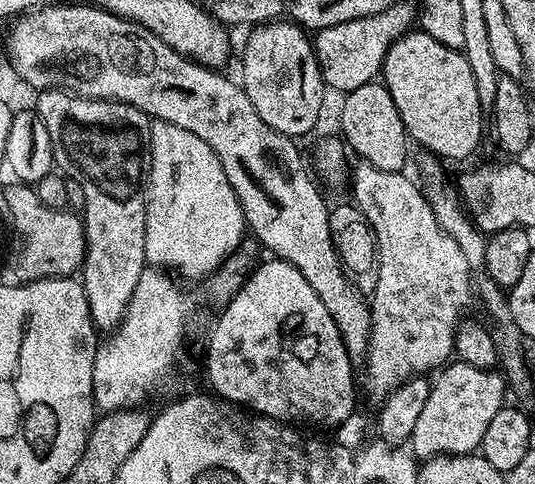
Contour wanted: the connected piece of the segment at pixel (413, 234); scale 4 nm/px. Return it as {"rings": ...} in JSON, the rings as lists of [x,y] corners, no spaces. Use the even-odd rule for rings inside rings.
{"rings":[[[363,161],[350,171],[351,202],[359,207],[376,239],[378,285],[370,292],[372,332],[362,363],[362,391],[376,405],[408,379],[427,376],[427,371],[435,372],[453,358],[456,328],[465,318],[464,310],[474,303],[474,275],[465,254],[439,227],[421,184],[406,176],[374,169]]]}

